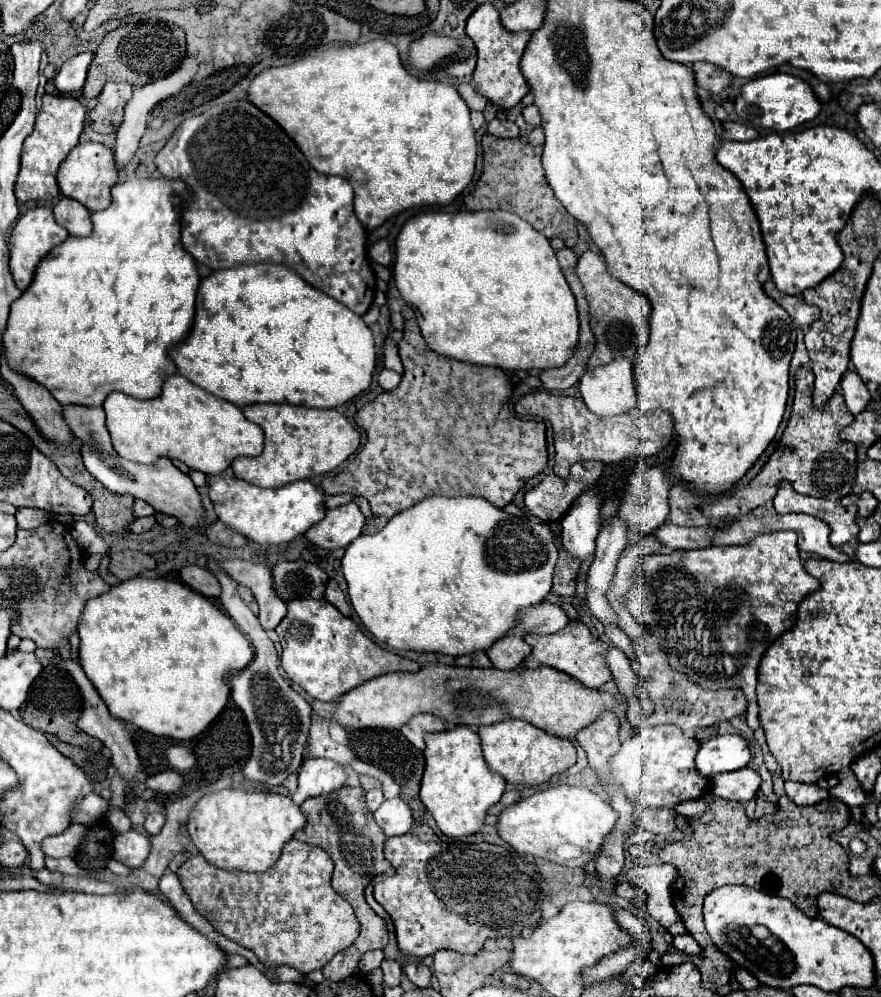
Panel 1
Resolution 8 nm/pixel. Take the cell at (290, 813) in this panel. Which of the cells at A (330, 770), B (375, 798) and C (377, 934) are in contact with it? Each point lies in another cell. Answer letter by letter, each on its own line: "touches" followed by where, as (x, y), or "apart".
A: touches (294, 802)
B: apart
C: touches (303, 823)

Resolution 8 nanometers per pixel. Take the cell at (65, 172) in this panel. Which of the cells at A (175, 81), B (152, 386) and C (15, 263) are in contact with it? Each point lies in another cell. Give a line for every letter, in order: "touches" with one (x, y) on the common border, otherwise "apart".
A: touches (114, 160)
B: touches (111, 199)
C: apart

